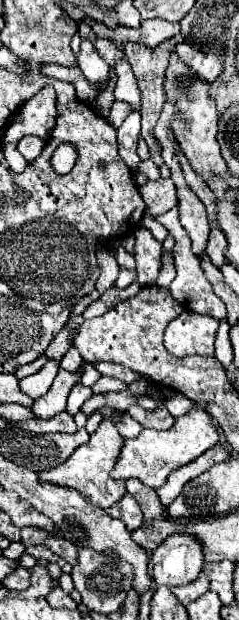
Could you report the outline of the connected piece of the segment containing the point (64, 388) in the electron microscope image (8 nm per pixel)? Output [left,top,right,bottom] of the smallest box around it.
[32,361,86,419]

